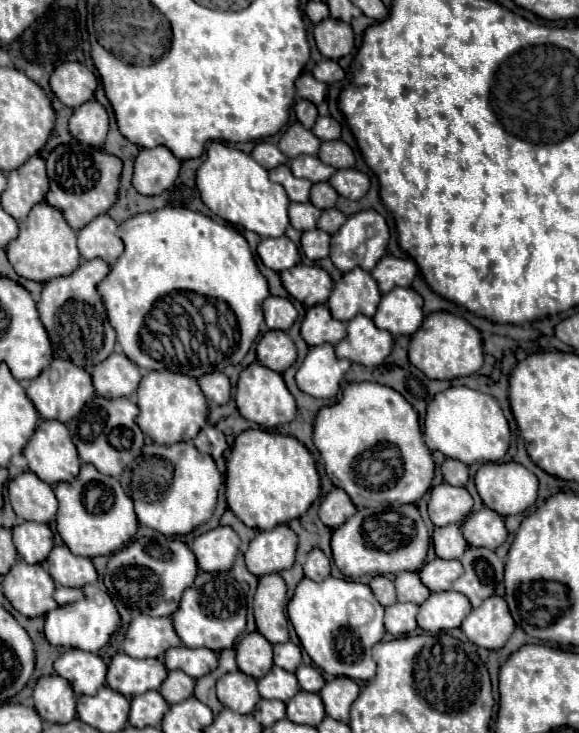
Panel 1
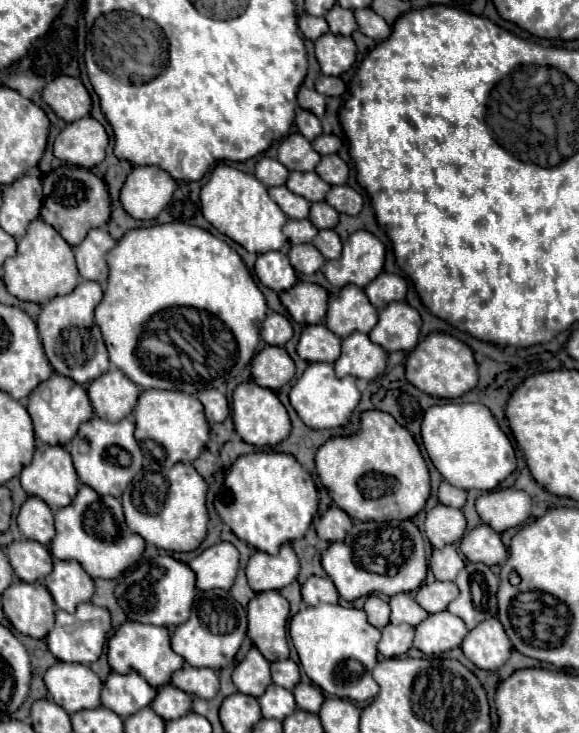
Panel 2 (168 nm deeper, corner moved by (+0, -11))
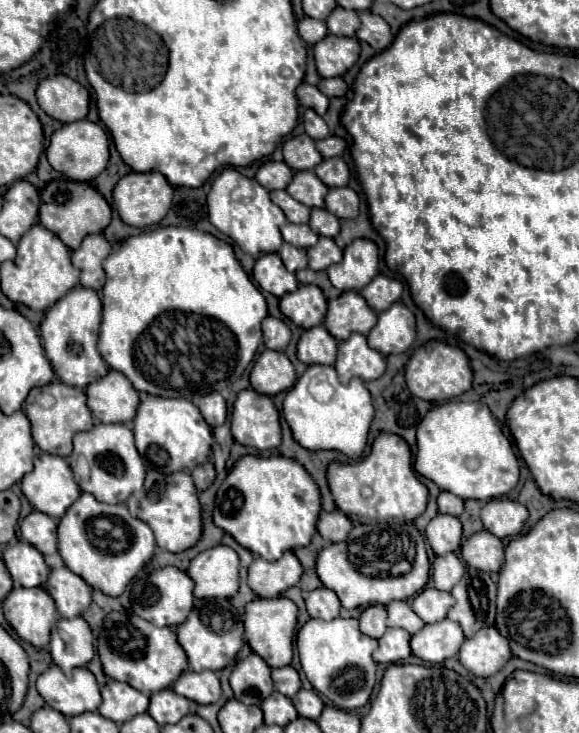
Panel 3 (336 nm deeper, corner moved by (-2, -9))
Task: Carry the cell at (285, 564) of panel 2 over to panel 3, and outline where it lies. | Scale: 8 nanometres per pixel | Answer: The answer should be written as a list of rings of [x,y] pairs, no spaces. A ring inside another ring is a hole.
[[[293,552],[283,554],[277,562],[257,558],[249,566],[249,586],[259,598],[277,598],[283,596],[285,590],[297,586],[301,574],[301,562]]]

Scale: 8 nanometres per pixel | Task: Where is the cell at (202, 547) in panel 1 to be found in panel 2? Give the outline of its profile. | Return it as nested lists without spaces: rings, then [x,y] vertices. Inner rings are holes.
[[[217,542],[203,550],[189,562],[189,568],[197,574],[197,588],[223,588],[229,590],[239,570],[239,552],[231,542]]]

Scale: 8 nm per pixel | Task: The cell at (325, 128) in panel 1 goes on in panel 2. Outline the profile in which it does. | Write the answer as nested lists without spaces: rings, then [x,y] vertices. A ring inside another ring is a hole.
[[[321,134],[317,136],[317,140],[313,140],[313,148],[319,154],[335,154],[341,148],[341,140],[333,134]]]

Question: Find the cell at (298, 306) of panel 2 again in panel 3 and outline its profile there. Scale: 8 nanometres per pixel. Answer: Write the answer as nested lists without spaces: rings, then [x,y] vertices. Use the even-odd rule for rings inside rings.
[[[299,286],[295,292],[285,294],[279,302],[281,312],[301,328],[313,328],[323,324],[327,312],[327,300],[317,286]]]

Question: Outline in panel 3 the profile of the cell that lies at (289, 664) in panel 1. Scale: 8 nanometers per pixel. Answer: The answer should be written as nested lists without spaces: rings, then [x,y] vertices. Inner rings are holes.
[[[293,666],[273,668],[271,670],[271,678],[273,678],[275,690],[281,692],[283,696],[287,696],[287,698],[293,698],[299,692],[299,688],[301,688],[299,674],[297,674],[297,670]]]

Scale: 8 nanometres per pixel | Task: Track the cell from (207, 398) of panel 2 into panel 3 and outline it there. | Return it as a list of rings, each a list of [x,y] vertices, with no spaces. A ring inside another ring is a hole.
[[[219,392],[215,394],[207,394],[207,396],[199,396],[195,400],[195,404],[199,406],[205,422],[209,426],[221,426],[227,418],[227,404],[223,400],[223,396]]]

